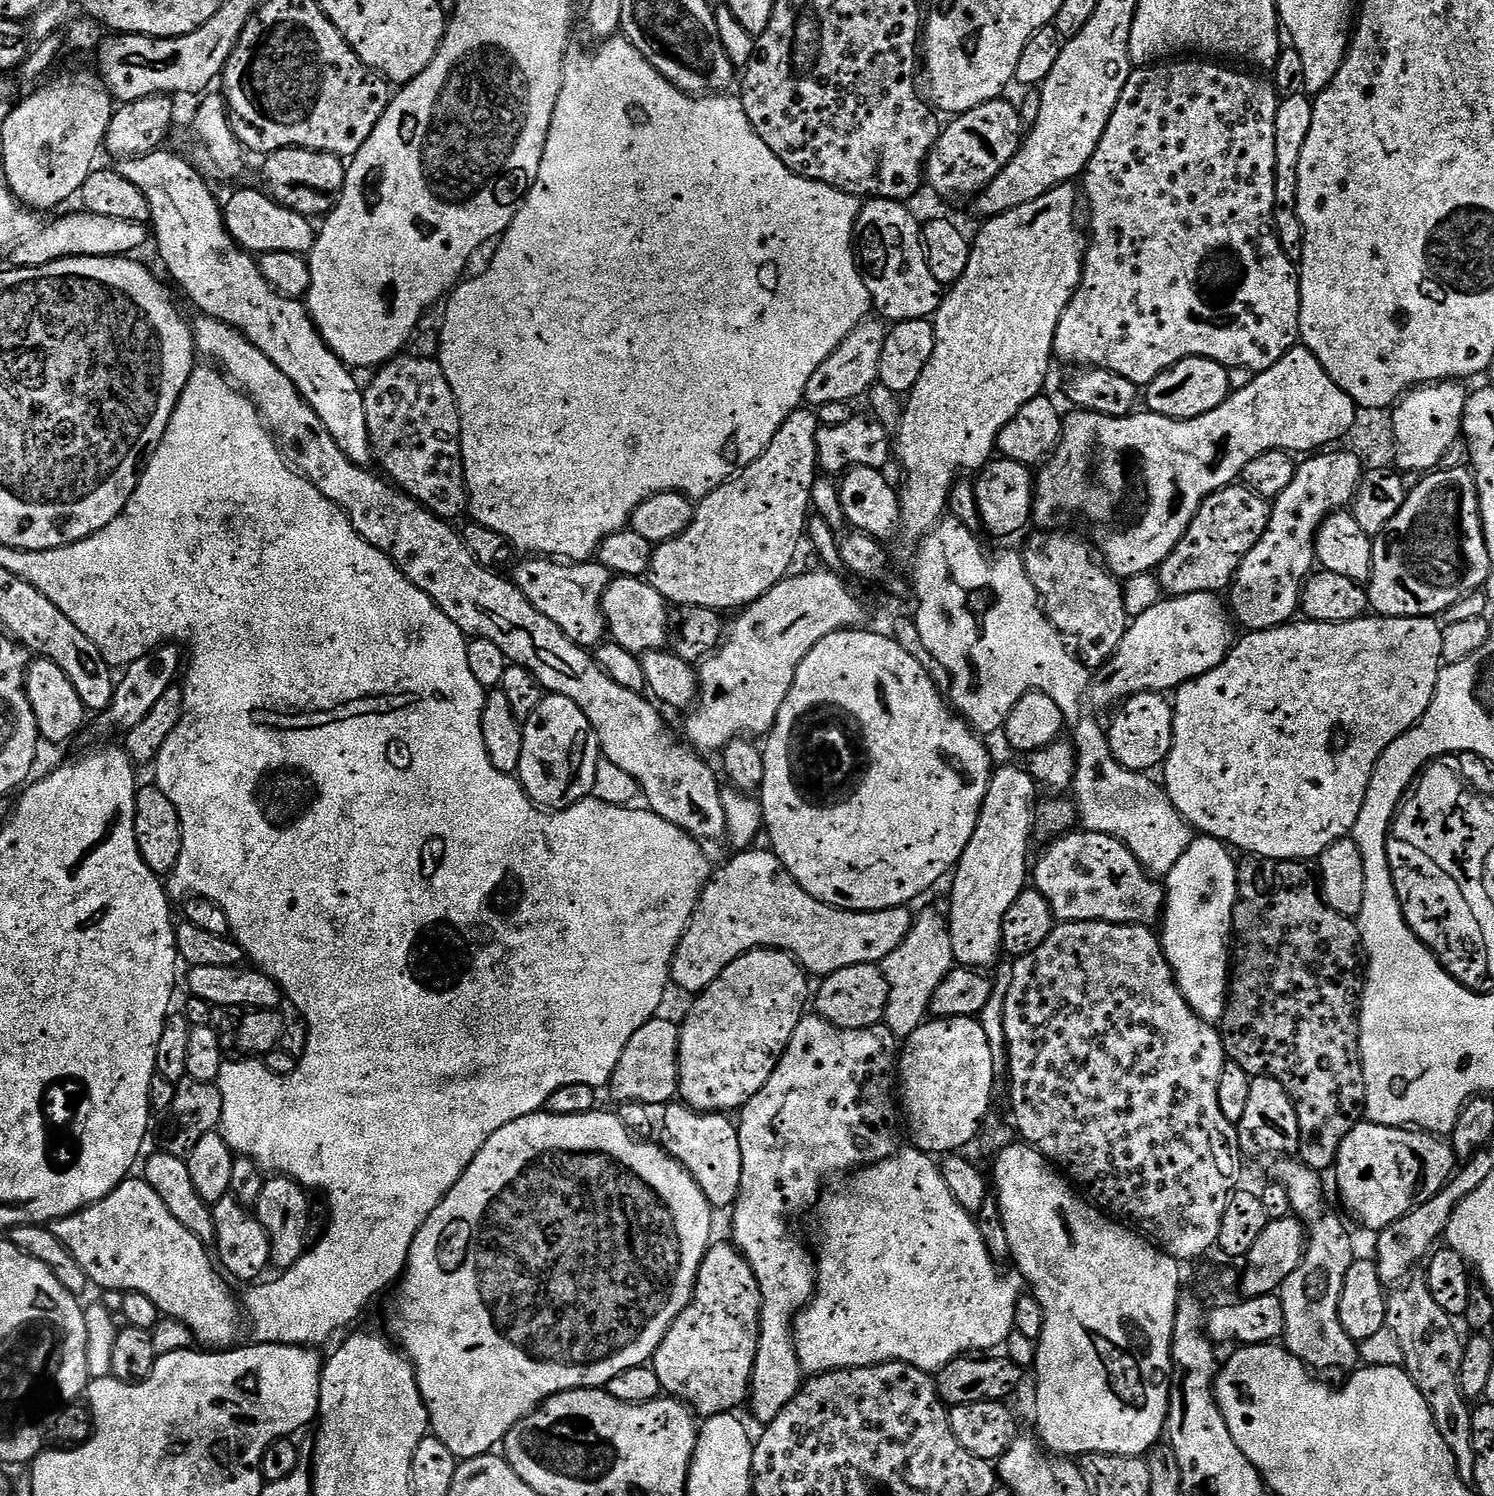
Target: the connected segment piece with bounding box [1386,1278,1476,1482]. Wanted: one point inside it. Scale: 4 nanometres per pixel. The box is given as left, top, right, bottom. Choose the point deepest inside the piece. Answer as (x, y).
(1432, 1351)

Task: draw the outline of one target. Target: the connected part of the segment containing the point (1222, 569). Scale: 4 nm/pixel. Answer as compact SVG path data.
M1243 486L1220 488L1210 494L1202 502L1198 514L1170 558L1160 564L1161 589L1169 597L1203 592L1223 593L1236 577L1238 566L1242 566L1242 558L1246 558L1246 554L1254 550L1258 538L1266 534L1271 513L1269 501Z

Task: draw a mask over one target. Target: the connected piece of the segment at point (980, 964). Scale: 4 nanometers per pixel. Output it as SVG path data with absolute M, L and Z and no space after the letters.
M1008 764L991 773L978 826L974 826L974 835L950 876L952 905L946 908L946 915L957 965L988 970L1002 956L1004 915L1030 880L1028 843L1032 840L1032 828L1034 832L1036 790L1038 784L1024 766L1015 768Z

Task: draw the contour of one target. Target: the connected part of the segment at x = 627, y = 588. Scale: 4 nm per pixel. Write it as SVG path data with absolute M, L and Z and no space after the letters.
M616 576L602 598L604 622L611 643L637 654L661 651L670 640L670 605L647 579Z

